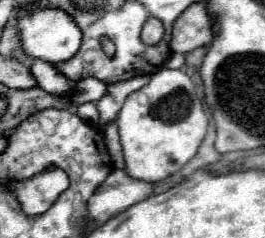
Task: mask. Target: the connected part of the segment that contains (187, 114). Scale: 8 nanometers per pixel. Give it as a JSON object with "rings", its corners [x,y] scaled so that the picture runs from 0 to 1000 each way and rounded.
{"rings":[[[608,286],[608,311],[577,311],[555,361],[479,403],[434,521],[457,571],[472,731],[577,773],[675,723],[743,647],[789,504],[721,328],[698,303]]]}

